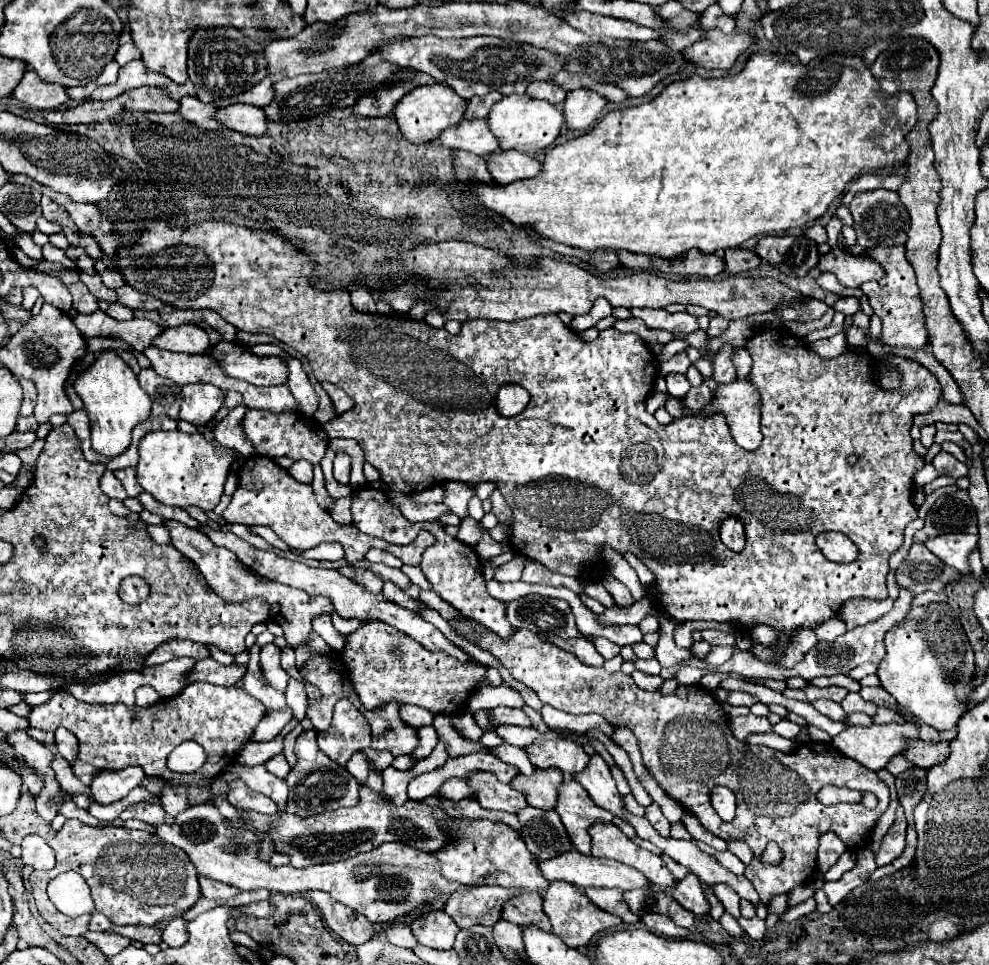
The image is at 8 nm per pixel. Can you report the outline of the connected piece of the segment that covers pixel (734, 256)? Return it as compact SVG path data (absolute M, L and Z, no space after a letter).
M732 248L724 252L724 262L730 274L742 274L748 270L754 270L760 266L760 256L752 250L744 248Z

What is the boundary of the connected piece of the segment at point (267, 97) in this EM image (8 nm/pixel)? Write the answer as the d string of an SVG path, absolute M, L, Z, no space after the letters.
M264 78L260 84L256 84L254 88L242 92L238 96L218 100L218 106L228 106L228 104L234 104L234 102L244 102L244 104L252 104L252 106L266 106L272 100L272 94L274 94L272 82L268 78Z

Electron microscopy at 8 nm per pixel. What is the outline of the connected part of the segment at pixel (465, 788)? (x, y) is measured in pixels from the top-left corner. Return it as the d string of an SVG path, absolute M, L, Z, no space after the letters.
M450 778L448 782L444 782L444 784L442 784L440 794L442 794L444 798L448 798L448 800L458 802L458 800L462 800L462 798L474 796L474 790L466 784L466 780L464 780L464 778Z

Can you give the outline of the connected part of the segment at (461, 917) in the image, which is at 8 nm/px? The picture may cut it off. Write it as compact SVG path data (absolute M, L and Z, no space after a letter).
M460 886L446 902L444 912L456 920L460 928L470 928L472 924L494 926L502 918L504 902L518 896L522 890L508 890L500 886Z

